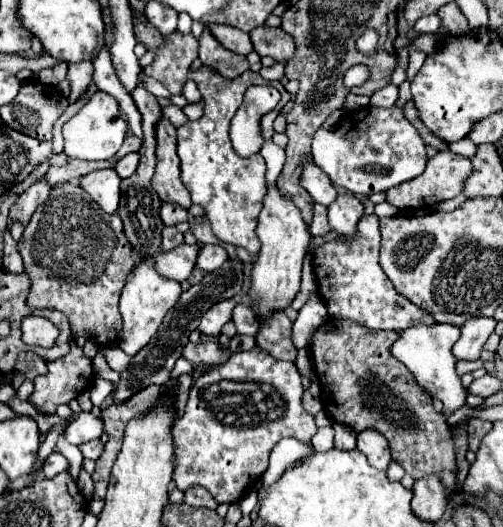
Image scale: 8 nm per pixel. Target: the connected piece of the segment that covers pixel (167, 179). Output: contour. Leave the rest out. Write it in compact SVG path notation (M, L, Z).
M161 119L157 123L157 169L153 175L153 189L157 191L163 203L175 203L183 209L191 207L191 197L179 175L179 157L177 157L177 129Z

